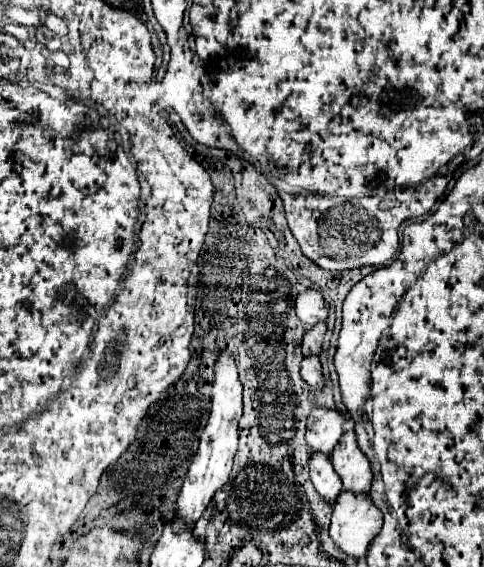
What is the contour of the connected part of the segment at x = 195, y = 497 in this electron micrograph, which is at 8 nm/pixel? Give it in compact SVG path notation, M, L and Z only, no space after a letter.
M223 352L215 364L215 378L213 378L213 390L211 390L211 414L207 420L207 426L199 440L199 450L189 466L189 472L185 476L179 500L177 500L177 518L175 518L175 530L181 530L183 526L195 526L195 522L201 518L203 510L211 502L213 494L227 482L233 458L237 452L237 434L239 434L239 418L243 410L243 386L237 376L237 364L231 354Z

